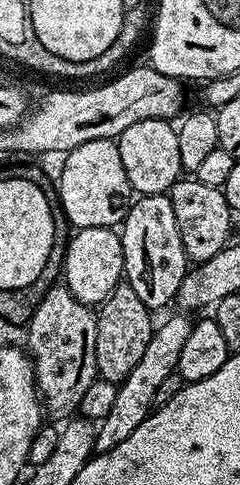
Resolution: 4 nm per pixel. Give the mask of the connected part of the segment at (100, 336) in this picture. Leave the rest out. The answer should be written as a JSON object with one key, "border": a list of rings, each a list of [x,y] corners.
{"border":[[[121,282],[109,294],[109,298],[98,305],[95,321],[97,322],[97,370],[98,379],[120,381],[129,378],[133,366],[141,362],[145,355],[145,346],[153,331],[151,324],[152,309],[137,298],[133,286]]]}

